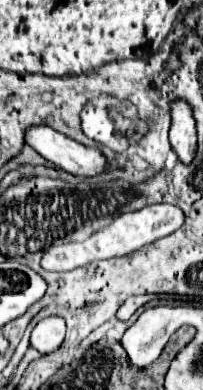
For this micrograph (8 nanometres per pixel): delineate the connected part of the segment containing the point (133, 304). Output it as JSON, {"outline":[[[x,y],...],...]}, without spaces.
{"outline":[[[132,296],[132,298],[128,298],[120,308],[118,308],[118,312],[116,312],[116,318],[118,320],[122,320],[122,322],[126,322],[140,306],[144,306],[146,302],[150,302],[154,296]]]}

